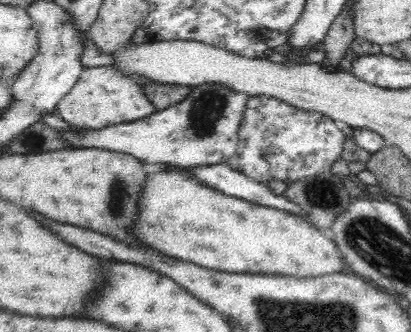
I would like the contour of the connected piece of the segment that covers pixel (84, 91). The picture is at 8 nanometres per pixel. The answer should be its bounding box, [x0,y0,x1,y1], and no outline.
[56,65,156,131]

